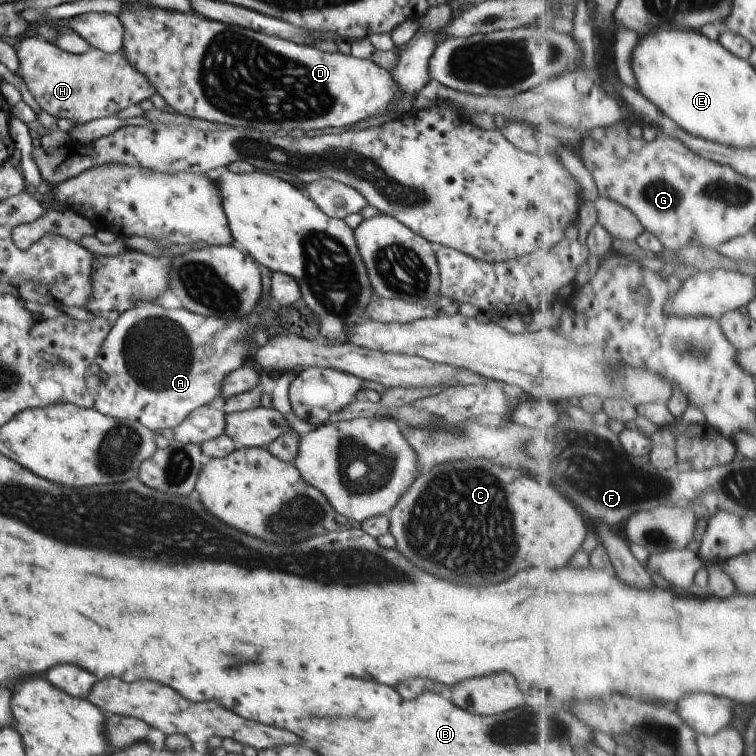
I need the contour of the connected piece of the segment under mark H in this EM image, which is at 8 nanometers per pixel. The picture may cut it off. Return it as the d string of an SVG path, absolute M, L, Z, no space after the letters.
M25 34L13 42L19 80L40 110L55 118L70 118L75 124L113 116L154 94L153 87L128 63L121 51L104 53L90 48L78 55L61 50L38 35Z

